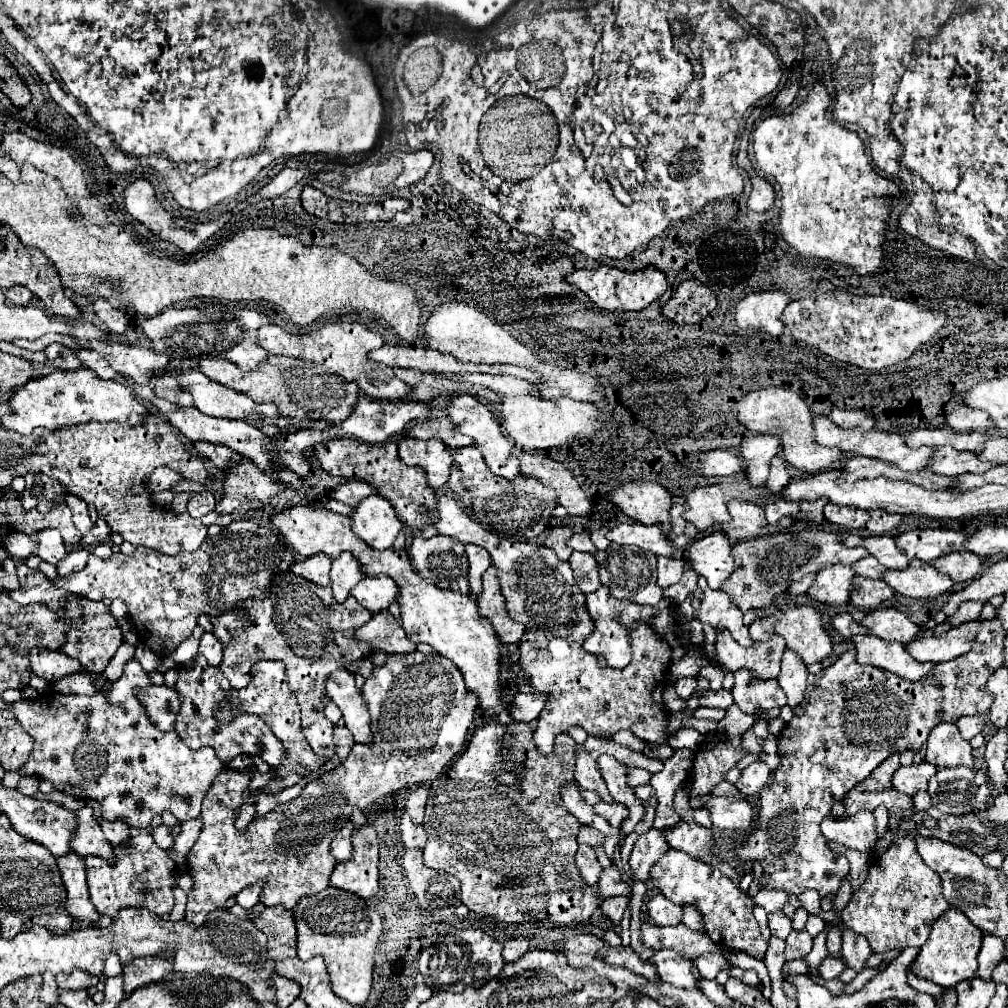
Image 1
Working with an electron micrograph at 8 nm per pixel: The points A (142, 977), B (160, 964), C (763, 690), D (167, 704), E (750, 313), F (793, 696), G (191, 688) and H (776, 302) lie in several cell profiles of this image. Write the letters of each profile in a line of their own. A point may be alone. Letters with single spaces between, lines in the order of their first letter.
A B
C
D
E H
F
G

